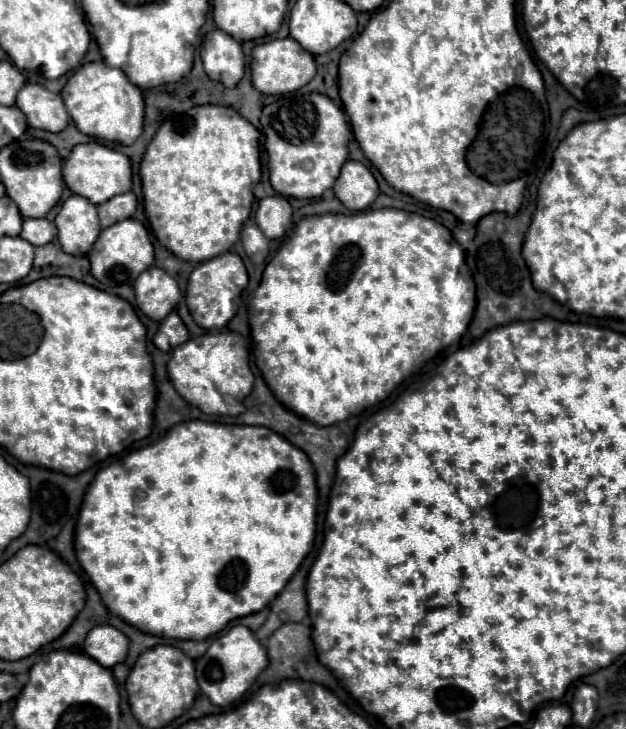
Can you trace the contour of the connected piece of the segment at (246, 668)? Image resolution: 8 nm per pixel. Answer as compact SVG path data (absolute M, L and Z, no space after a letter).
M234 625L224 635L216 637L210 643L208 651L200 659L196 659L196 679L200 689L208 695L208 699L214 705L226 707L234 703L238 697L242 697L266 667L268 653L254 637L254 633L244 625Z

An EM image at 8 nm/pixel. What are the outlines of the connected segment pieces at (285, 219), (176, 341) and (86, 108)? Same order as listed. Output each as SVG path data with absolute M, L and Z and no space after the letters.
M264 197L258 203L256 211L256 225L268 239L280 239L292 227L292 207L290 203L280 197Z
M172 311L172 315L168 315L168 319L164 319L158 327L158 333L154 337L154 345L160 351L170 353L174 347L178 347L180 343L186 343L190 339L188 329L184 327L182 319L178 317L176 311Z
M94 61L82 65L64 85L60 91L64 105L74 119L80 133L102 139L114 141L122 145L132 145L142 133L144 121L144 99L142 91L128 81L124 71L106 65L104 61Z

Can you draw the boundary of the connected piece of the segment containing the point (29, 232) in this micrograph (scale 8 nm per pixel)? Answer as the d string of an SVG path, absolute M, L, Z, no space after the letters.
M24 219L20 237L26 239L28 243L32 243L34 247L46 245L46 243L52 243L54 241L56 227L48 219Z

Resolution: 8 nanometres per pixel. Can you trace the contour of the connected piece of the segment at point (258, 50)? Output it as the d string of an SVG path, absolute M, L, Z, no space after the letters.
M286 37L256 45L250 59L250 73L252 73L252 85L260 93L280 95L280 93L296 91L306 83L310 83L312 77L316 75L316 63L314 63L314 57L300 47L300 43L296 43L292 37Z

